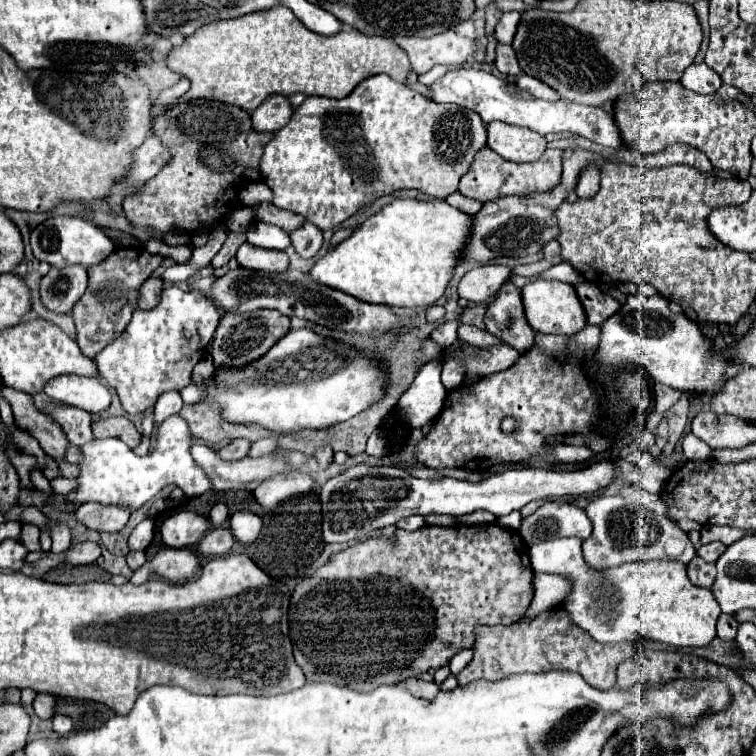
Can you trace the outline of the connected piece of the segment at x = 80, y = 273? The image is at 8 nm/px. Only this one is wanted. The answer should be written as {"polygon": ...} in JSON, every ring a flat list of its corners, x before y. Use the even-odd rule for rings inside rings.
{"polygon":[[81,266,51,268,41,278,41,304,55,314,69,314,87,288,87,270]]}

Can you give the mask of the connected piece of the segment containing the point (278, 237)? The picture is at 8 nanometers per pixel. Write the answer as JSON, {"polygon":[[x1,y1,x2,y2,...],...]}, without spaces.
{"polygon":[[253,224,247,230,247,242,255,244,255,246,263,246,263,248,273,248,273,250,285,250,291,246,291,238,289,232,281,230,279,226,273,224]]}

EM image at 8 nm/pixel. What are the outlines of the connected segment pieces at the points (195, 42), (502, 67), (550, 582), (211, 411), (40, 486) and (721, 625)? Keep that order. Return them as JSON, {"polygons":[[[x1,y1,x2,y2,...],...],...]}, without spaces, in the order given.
{"polygons":[[[277,6,265,12,253,12,231,20,209,22,203,28,183,40,181,46,173,48,167,54,167,66,191,80,189,92,183,100,207,98,207,100,221,100,225,104,233,104,253,112,267,96,271,94,305,94,305,96,327,96,327,98,345,98,359,82,375,74,387,74,397,82,405,82,407,72,411,70,409,58,405,50,399,48,391,38,383,36,365,36,359,30,343,30,337,36,317,36,309,32,293,12,285,6]],[[497,44,497,60,495,60,495,68,501,74,511,74,511,76,519,76,521,68,517,64,517,56,513,52,511,46,507,44]],[[535,574,535,596,531,606,527,608,527,612,519,618,519,622,523,620,533,620,539,614,543,614,545,610,555,608,557,604,563,602,563,598,569,592,569,582,563,580,561,576,553,576,553,574]],[[201,400,199,404,185,404,179,412,181,418,187,420,191,432,195,438,217,444,223,440,233,440,233,438,245,438,245,440,259,440,259,438,269,438,269,436,283,436,279,432,271,432,267,428,261,428,257,424,229,424,223,420,219,408,211,400]],[[37,468,31,472,31,480,33,480,33,484,35,484,37,490,41,490,41,492,45,492,45,494,53,494,53,488,51,488,49,480,47,480]],[[721,614,717,620,717,636,721,640,733,640,733,636,737,634,739,622,733,614]]]}

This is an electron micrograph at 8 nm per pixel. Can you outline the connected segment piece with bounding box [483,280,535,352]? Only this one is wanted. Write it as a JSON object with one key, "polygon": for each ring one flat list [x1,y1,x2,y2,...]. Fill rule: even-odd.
{"polygon":[[505,280,495,300,487,306,483,320,487,332,501,338,517,352,525,352,529,346,533,346,535,330,527,324,521,288,517,288,511,280]]}

